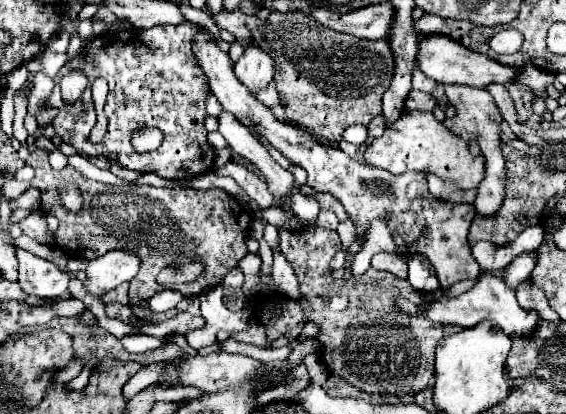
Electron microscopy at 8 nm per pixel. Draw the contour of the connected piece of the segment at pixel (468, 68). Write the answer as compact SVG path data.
M434 36L434 40L422 40L418 44L418 68L432 80L440 84L464 84L472 88L488 88L490 84L510 84L516 82L518 70L492 60L490 56L478 56L478 52L466 52L462 44L446 40L446 36Z

